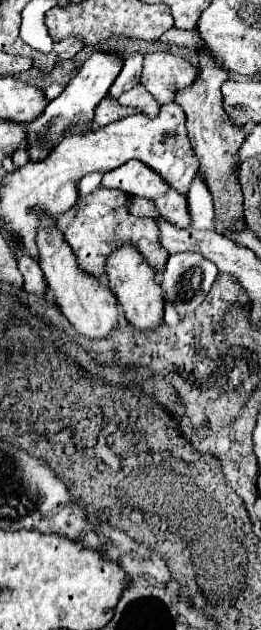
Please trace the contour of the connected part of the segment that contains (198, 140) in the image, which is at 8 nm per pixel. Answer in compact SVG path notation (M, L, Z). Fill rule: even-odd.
M205 45L199 47L199 75L197 79L185 87L175 91L173 101L183 107L187 115L187 131L193 145L195 155L199 157L199 167L203 169L203 175L207 177L207 185L211 193L215 193L215 209L221 225L231 225L235 221L243 221L243 195L241 187L237 183L237 165L235 165L235 153L245 141L245 127L235 125L221 101L221 85L225 79L229 79L227 69L223 69L211 55L207 55Z

